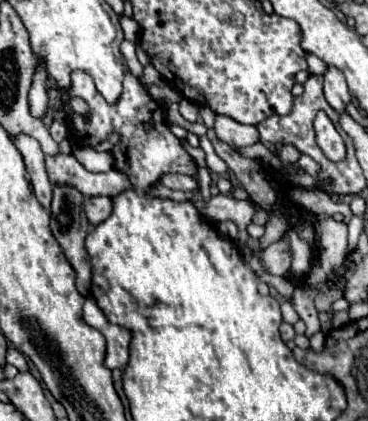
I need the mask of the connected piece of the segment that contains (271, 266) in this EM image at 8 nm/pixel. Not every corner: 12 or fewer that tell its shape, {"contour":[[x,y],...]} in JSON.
{"contour":[[276,241],[260,253],[266,273],[286,275],[290,251]]}

